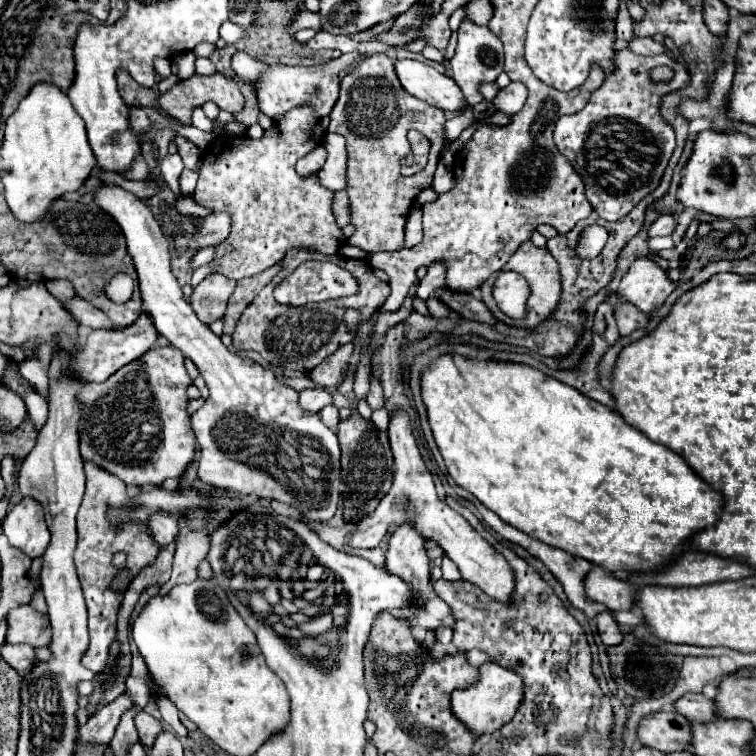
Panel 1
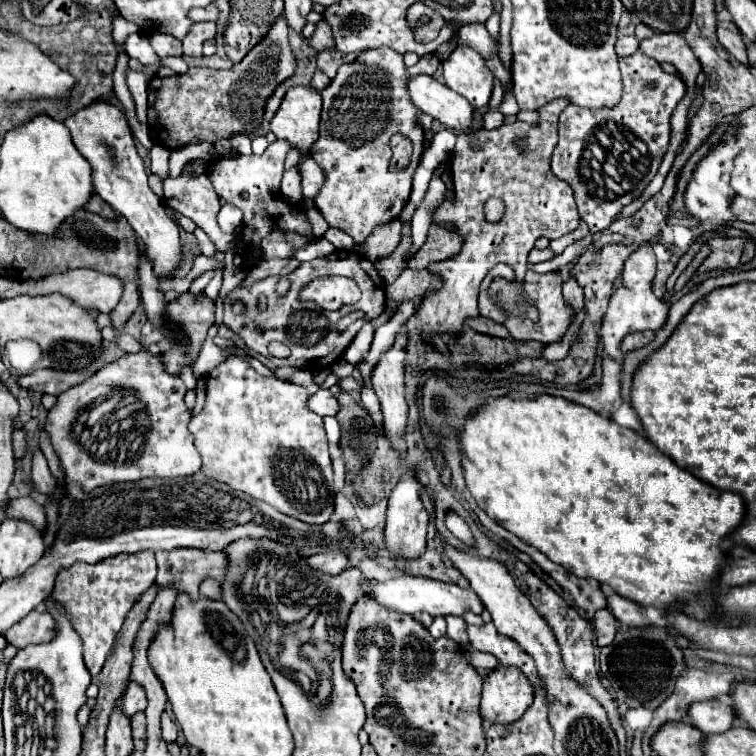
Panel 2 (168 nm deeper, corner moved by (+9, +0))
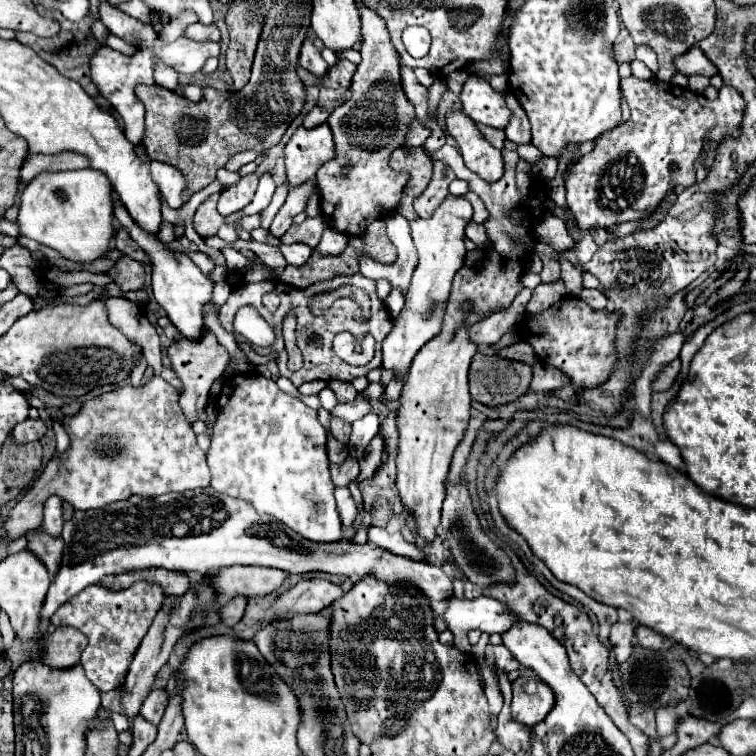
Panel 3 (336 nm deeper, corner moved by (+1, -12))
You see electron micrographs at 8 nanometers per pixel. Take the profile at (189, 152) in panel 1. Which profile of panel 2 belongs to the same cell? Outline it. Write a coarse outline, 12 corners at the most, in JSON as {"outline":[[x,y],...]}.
{"outline":[[207,174],[163,180],[165,206],[191,218],[221,252],[221,202]]}

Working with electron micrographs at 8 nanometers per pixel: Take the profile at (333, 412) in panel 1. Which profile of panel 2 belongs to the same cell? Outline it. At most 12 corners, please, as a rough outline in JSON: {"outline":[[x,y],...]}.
{"outline":[[323,418],[329,444],[339,448],[341,428],[337,418]]}

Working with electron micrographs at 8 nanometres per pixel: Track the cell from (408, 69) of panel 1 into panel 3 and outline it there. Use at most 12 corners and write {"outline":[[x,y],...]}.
{"outline":[[463,110],[447,112],[447,134],[475,174],[495,182],[501,150]]}

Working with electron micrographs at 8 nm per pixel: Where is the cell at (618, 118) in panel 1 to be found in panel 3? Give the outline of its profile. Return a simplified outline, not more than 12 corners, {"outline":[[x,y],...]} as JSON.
{"outline":[[623,78],[631,108],[565,176],[581,230],[649,216],[695,184],[743,98]]}

